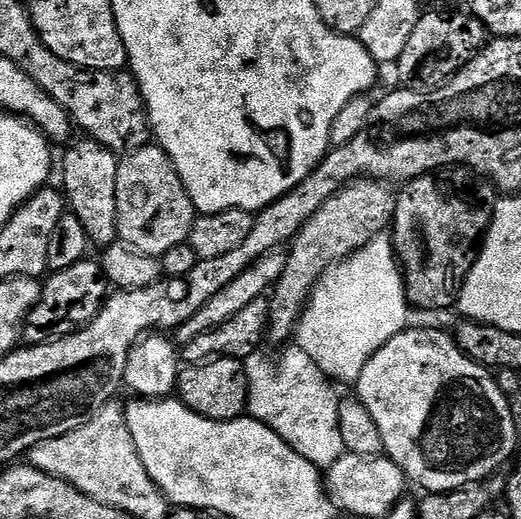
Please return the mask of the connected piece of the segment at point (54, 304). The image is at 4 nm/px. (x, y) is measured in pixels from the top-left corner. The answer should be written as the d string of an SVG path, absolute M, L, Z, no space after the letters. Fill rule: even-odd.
M85 258L66 270L52 272L43 281L40 300L28 312L28 319L22 325L23 339L29 345L46 344L74 334L98 315L109 295L110 285L95 259Z

